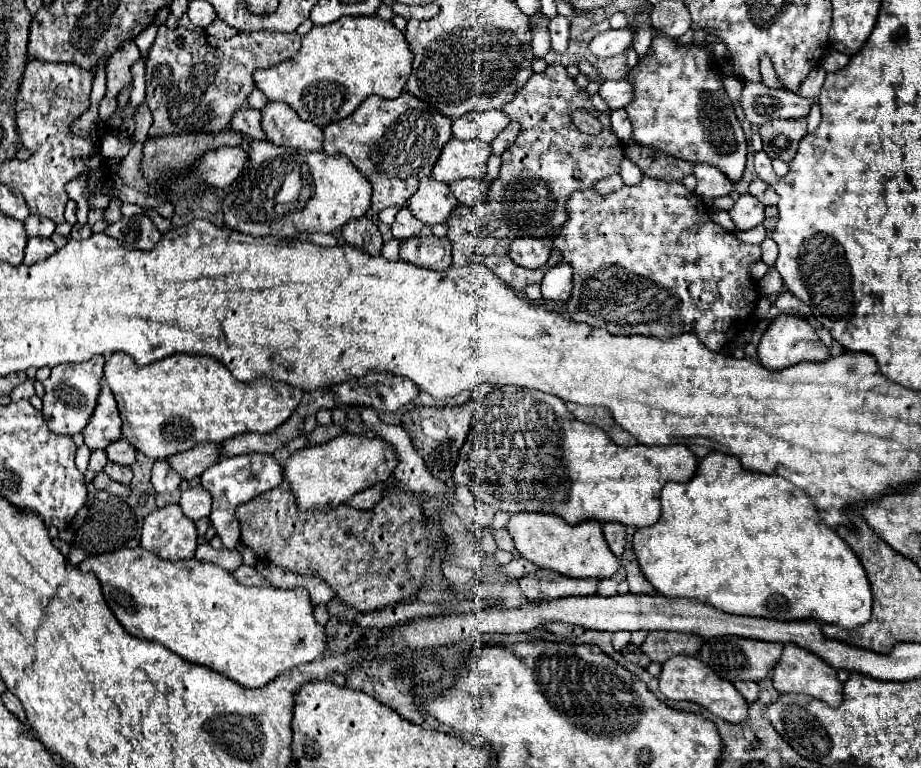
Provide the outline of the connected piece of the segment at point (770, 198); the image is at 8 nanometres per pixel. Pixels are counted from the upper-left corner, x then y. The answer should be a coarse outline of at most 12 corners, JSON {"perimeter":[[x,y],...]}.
{"perimeter":[[753,179],[749,193],[763,205],[777,205],[779,195],[769,183]]}

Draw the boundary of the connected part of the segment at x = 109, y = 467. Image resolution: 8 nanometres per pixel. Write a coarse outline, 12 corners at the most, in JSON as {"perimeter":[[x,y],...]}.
{"perimeter":[[107,463],[103,469],[113,481],[129,485],[131,467]]}

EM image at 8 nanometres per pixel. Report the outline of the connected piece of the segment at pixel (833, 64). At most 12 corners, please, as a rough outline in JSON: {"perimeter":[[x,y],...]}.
{"perimeter":[[831,53],[823,59],[821,67],[825,71],[837,71],[849,63],[849,57]]}

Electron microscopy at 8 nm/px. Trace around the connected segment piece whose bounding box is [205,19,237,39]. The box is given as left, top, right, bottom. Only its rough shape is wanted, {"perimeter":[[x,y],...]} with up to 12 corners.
{"perimeter":[[213,21],[207,35],[217,39],[229,39],[237,35],[235,29],[223,21]]}

